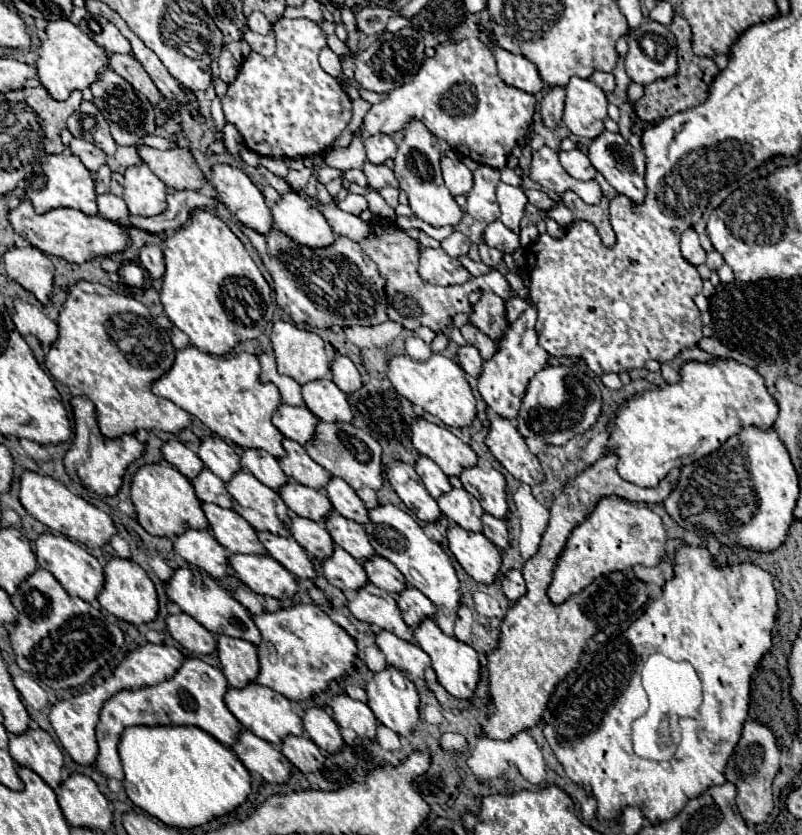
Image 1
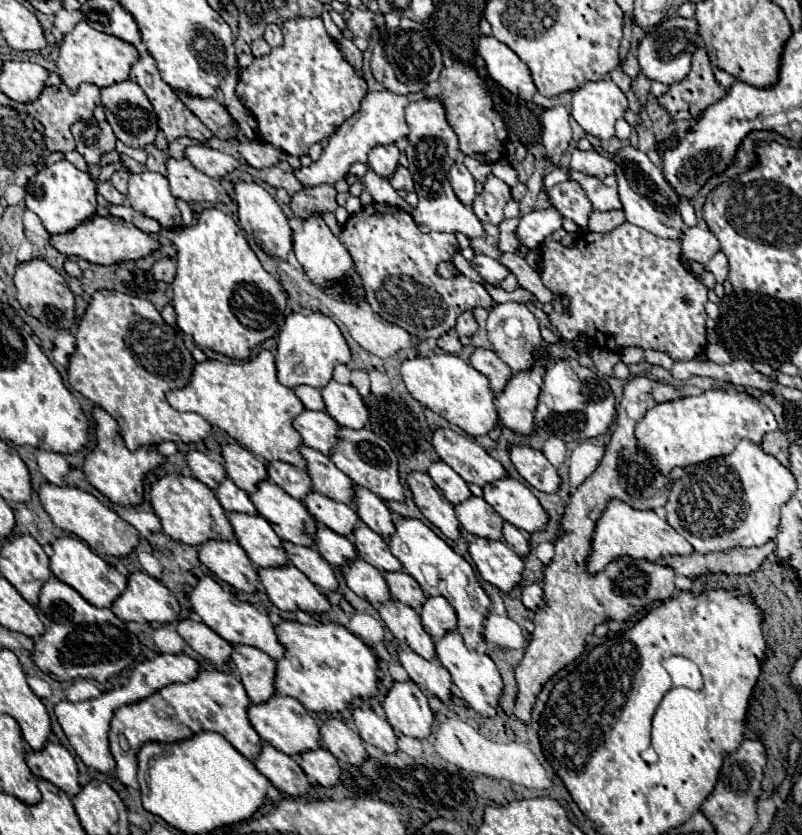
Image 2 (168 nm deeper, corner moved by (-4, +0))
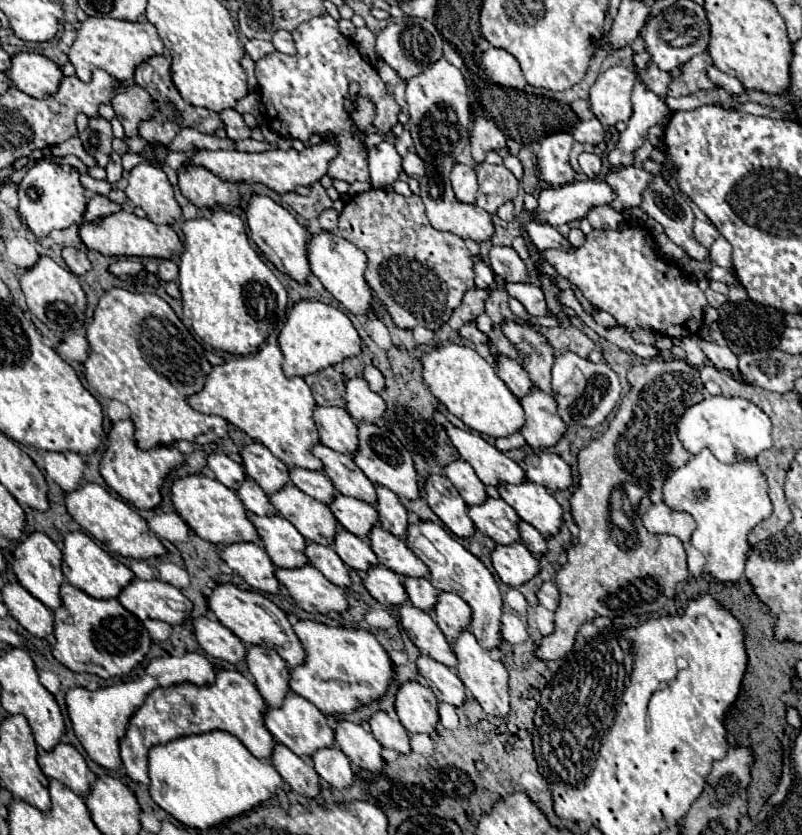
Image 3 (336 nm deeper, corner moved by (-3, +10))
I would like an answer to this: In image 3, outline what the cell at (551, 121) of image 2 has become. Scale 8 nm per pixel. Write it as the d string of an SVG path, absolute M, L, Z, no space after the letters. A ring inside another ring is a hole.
M555 132L541 140L537 152L539 178L549 186L563 186L575 180L575 172L569 166L569 152L575 144L571 132Z

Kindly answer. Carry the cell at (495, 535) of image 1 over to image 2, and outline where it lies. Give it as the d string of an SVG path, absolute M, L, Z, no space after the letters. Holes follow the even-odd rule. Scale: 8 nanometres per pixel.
M504 522L504 542L516 554L520 554L522 558L530 554L530 540L528 540L528 536L522 530L518 530L516 526L512 526L510 522Z

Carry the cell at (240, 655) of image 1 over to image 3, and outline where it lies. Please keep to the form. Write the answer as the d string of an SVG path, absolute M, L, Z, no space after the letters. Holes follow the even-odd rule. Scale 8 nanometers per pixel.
M247 646L247 656L245 656L249 674L255 680L255 686L267 706L279 706L289 692L287 676L289 676L289 666L287 662L273 650L265 646Z

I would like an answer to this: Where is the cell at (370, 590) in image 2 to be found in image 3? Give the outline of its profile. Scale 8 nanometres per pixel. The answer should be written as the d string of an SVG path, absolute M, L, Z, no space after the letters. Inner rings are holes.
M371 566L365 572L363 584L369 590L369 594L377 602L385 604L387 608L399 606L399 604L403 604L407 600L401 576L395 574L393 570L389 570L389 568L385 568L385 566Z

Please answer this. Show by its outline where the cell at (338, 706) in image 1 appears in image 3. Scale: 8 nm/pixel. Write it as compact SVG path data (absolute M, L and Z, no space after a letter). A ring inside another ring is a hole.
M375 712L369 718L369 726L371 726L371 734L377 738L377 742L381 746L391 748L401 754L411 752L407 730L403 728L403 724L399 720L389 718L385 712Z

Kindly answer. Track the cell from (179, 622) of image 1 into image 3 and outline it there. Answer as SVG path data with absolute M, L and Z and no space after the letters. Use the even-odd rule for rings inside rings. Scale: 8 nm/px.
M209 616L193 618L193 632L197 636L199 646L209 656L227 660L231 664L237 664L245 658L245 644L219 620L213 620Z

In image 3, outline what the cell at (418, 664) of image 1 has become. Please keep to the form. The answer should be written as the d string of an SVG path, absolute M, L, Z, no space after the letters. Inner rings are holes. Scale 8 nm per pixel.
M419 654L417 656L417 670L423 678L427 678L427 686L433 690L439 702L447 702L453 706L461 706L465 702L465 688L463 682L457 678L457 674L433 660L431 656Z

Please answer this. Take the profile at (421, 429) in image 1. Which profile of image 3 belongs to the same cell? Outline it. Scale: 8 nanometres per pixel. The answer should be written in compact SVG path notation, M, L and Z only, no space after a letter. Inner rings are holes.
M435 412L435 422L445 428L459 456L471 464L471 468L485 486L519 484L525 480L523 470L513 460L509 460L501 450L487 444L479 434L459 430L441 412Z

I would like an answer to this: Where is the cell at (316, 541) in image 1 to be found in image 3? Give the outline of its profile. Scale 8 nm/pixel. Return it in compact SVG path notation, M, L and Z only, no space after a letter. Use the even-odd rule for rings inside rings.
M337 526L335 538L333 538L333 550L349 568L355 568L359 572L365 572L367 568L377 564L377 556L373 554L369 542L357 538L355 534L347 532L341 526Z

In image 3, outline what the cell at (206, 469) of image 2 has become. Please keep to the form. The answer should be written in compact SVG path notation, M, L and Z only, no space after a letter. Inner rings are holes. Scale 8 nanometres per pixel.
M209 454L207 456L207 466L213 470L217 480L221 484L225 484L229 490L237 490L239 480L245 478L243 466L237 460L229 458L227 454Z

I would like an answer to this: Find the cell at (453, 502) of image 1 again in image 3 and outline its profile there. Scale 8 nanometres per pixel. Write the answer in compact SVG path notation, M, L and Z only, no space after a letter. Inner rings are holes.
M487 498L483 504L469 506L467 514L473 520L475 528L495 542L513 544L519 540L519 516L505 500Z

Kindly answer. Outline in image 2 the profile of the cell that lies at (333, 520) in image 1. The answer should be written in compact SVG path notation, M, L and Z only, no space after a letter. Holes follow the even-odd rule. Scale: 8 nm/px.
M360 524L354 530L354 546L362 560L376 566L380 572L400 572L402 564L398 558L388 550L388 544L382 536L372 532L366 524Z

